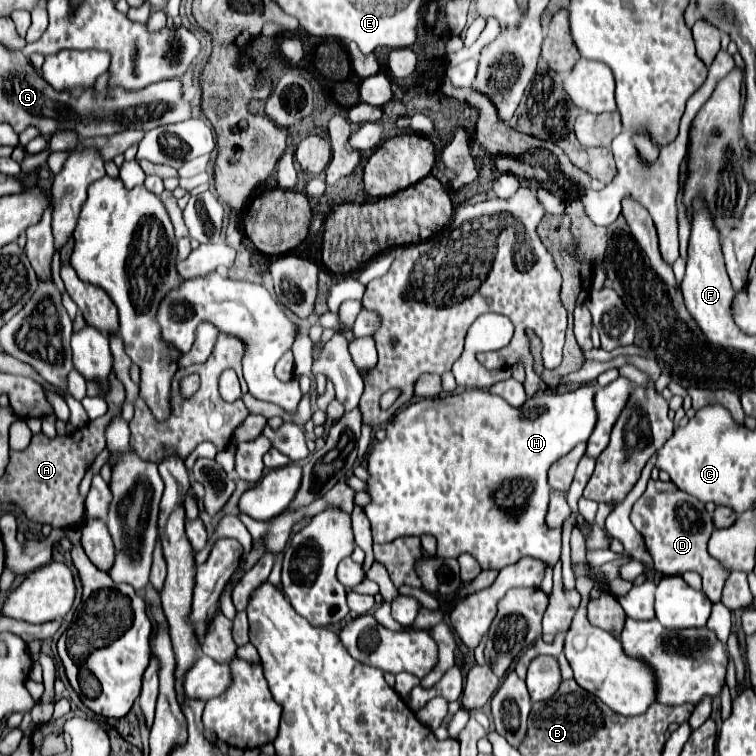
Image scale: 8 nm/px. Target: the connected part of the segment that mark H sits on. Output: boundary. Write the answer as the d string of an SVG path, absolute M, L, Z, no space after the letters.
M582 385L576 391L566 391L566 393L542 393L542 395L538 393L534 399L528 399L520 409L514 409L502 397L490 395L488 391L482 391L482 389L472 389L472 391L464 391L460 395L448 395L442 399L422 399L422 401L412 403L406 409L402 409L388 423L386 439L376 443L376 447L368 455L368 471L370 471L368 493L372 495L372 503L366 505L364 511L372 525L374 543L388 543L388 541L392 541L396 537L404 537L404 535L420 537L424 533L430 533L438 539L438 551L436 551L438 557L458 557L460 553L470 553L472 557L476 557L476 561L482 565L482 569L504 569L506 565L514 565L522 557L536 557L550 565L546 569L546 577L542 581L542 591L550 593L552 591L552 567L560 559L562 529L548 529L544 523L544 515L548 509L548 497L550 497L548 471L550 471L552 463L556 463L560 457L570 453L580 441L588 441L588 437L594 431L596 421L598 421L598 413L594 407L594 395L596 395L596 389L592 385Z

